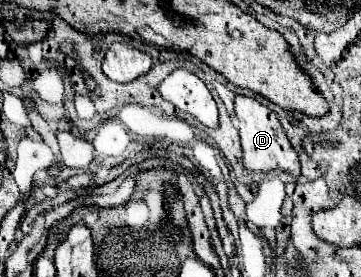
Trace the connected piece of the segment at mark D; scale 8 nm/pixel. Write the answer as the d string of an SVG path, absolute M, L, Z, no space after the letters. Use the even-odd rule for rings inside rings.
M236 95L234 99L234 109L236 109L236 119L238 119L238 129L240 129L240 139L242 139L242 163L248 173L268 173L268 171L286 171L294 177L300 175L300 161L296 151L292 149L278 115L268 109L266 105L258 103L252 97Z

